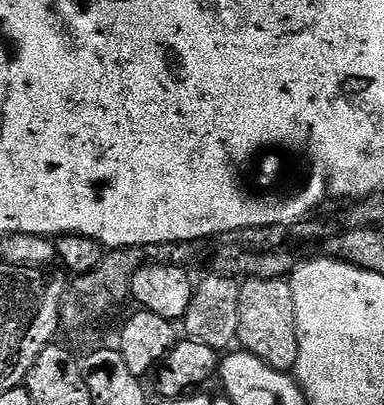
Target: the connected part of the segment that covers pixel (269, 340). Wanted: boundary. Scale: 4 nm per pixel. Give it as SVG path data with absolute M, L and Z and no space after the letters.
M247 277L239 287L239 310L238 344L274 369L294 370L299 363L299 331L298 311L295 309L290 280Z

